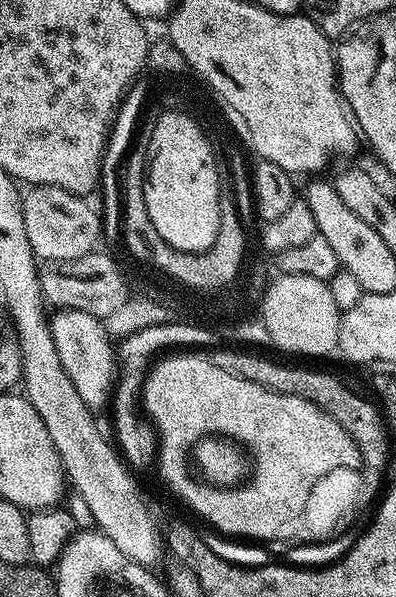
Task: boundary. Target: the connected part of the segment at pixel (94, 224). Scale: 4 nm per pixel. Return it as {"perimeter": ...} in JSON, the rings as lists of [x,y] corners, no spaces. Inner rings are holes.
{"perimeter":[[[31,186],[26,191],[21,196],[25,238],[29,238],[36,261],[72,260],[96,251],[98,244],[95,243],[101,239],[101,216],[86,204],[84,197],[42,186]]]}

